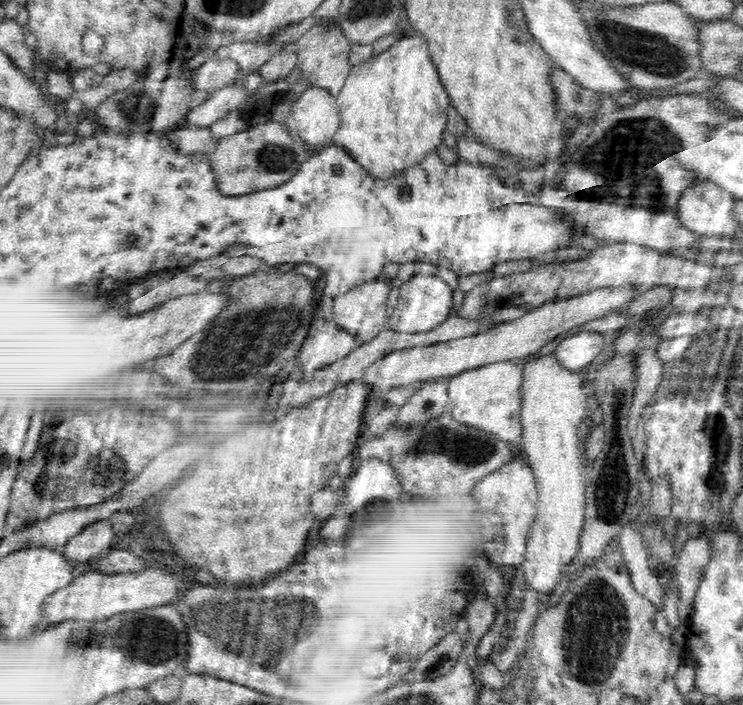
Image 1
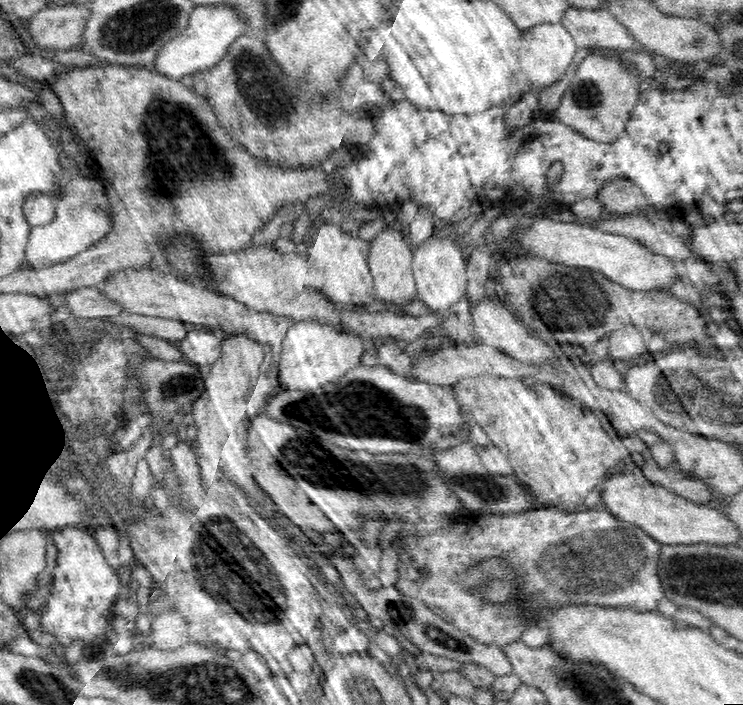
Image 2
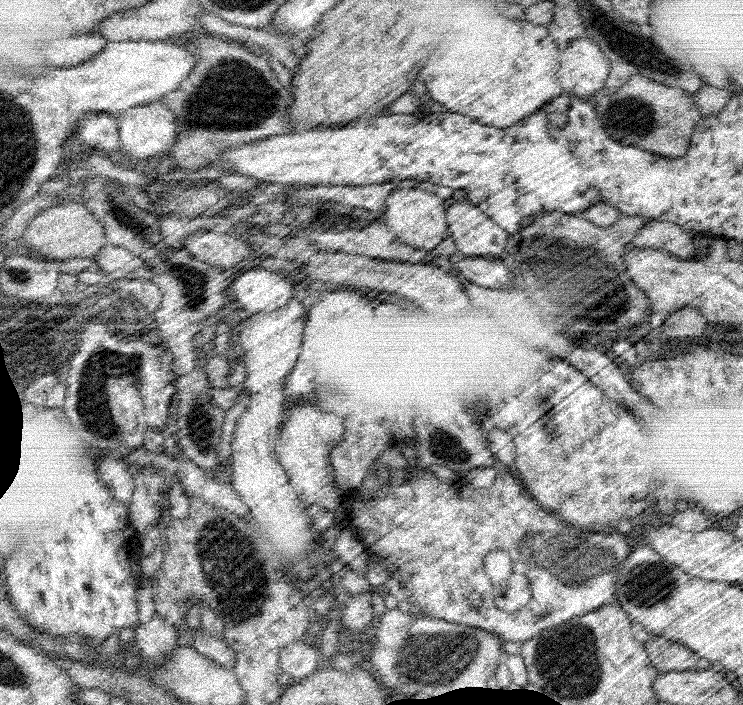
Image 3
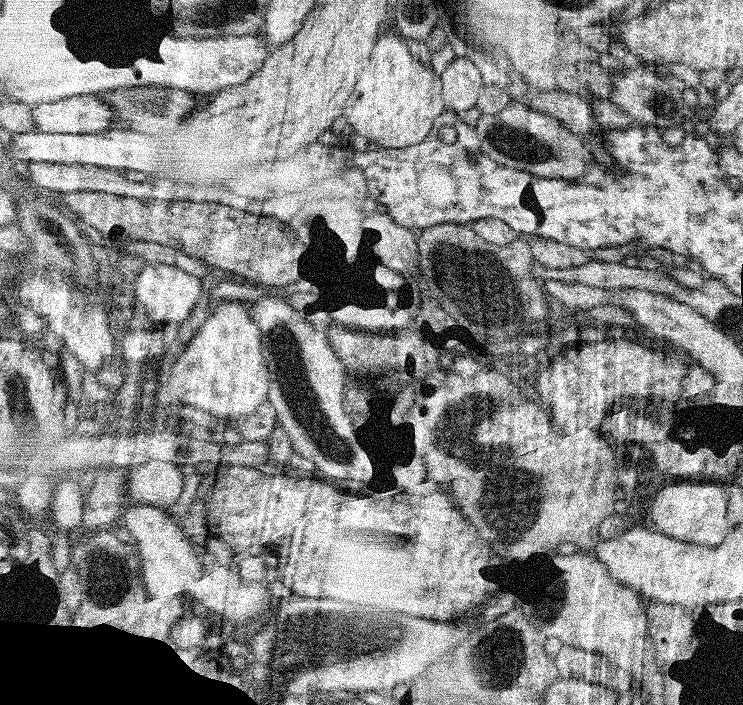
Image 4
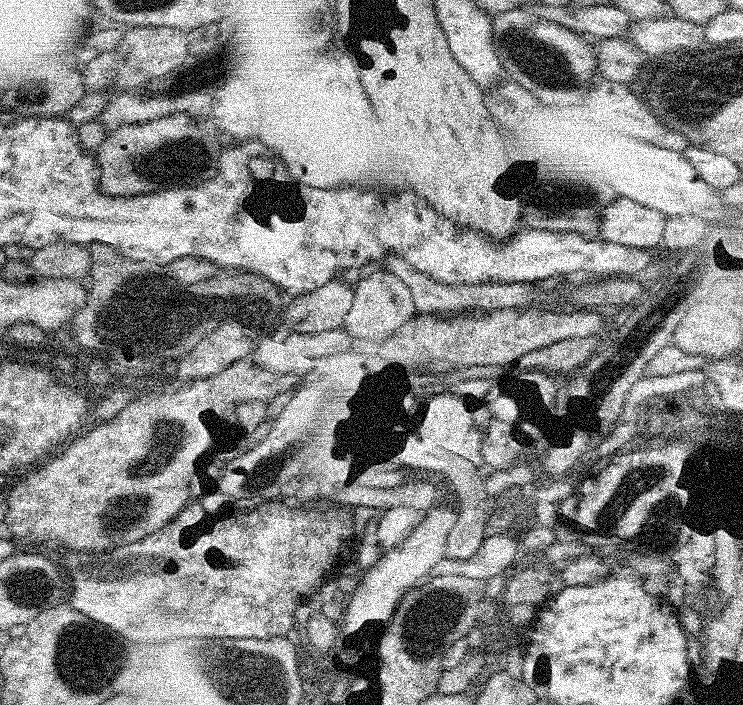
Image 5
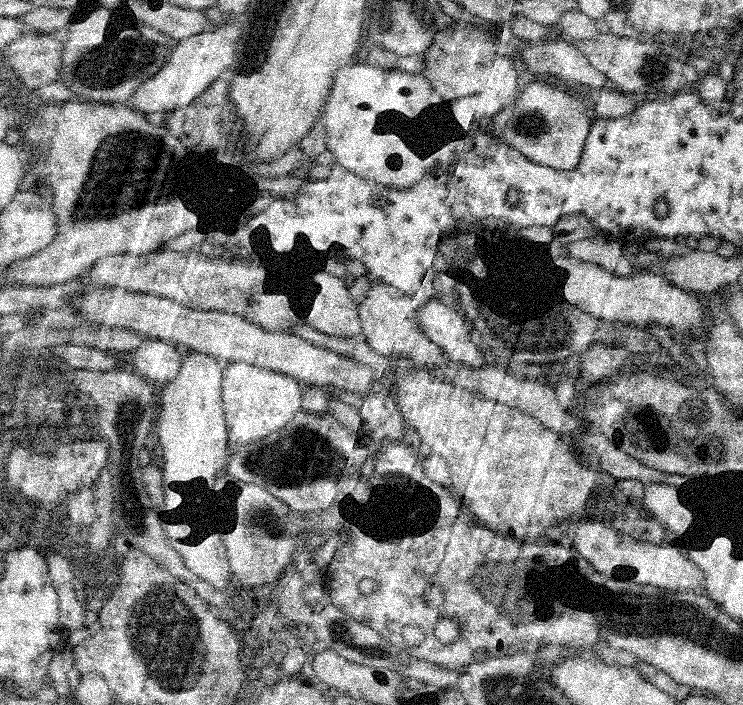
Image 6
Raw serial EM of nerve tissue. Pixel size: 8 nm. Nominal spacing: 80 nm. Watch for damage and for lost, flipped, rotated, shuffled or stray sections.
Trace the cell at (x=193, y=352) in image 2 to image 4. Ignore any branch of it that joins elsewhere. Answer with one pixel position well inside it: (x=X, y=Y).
(x=166, y=291)

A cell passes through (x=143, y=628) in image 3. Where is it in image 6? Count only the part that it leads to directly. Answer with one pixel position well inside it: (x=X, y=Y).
(x=93, y=692)

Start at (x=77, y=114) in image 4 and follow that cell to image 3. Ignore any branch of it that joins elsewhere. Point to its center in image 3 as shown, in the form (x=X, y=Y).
(x=143, y=131)

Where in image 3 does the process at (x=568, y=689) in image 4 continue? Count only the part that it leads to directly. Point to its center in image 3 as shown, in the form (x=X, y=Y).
(x=709, y=690)

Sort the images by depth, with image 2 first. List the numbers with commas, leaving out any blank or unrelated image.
2, 6, 1, 3, 5, 4

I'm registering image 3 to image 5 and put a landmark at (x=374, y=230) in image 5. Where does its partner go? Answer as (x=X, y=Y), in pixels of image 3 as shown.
(x=434, y=151)

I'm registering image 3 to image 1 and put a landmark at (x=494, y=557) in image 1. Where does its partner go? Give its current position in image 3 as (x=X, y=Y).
(x=332, y=499)

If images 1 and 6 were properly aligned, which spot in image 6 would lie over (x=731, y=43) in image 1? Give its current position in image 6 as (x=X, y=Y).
(x=45, y=54)

